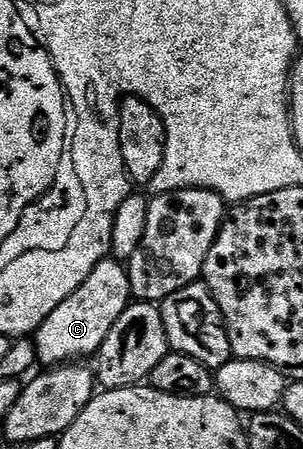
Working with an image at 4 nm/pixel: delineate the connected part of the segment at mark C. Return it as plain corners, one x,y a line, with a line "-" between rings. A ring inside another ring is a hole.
115,258
98,262
98,266
90,270
90,278
86,278
86,282
82,282
82,286
78,286
78,290
74,290
74,294
70,294
70,298
66,298
66,302
62,302
58,310
54,310
54,314
50,314
50,318
46,318
42,326
38,326
34,334
37,361
44,366
64,366
69,362
83,361
85,359
83,356
95,357
100,351
106,334
110,334
114,322
122,318
122,314
133,300
127,267

